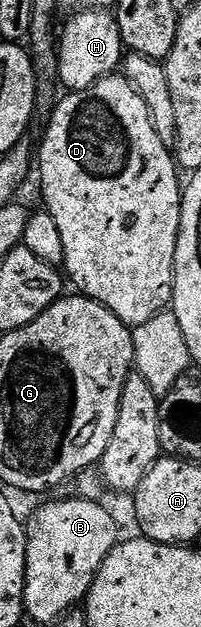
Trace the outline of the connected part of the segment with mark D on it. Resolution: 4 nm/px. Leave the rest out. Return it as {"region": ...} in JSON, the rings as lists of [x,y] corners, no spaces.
{"region":[[[122,73],[104,75],[90,88],[90,95],[99,106],[99,112],[76,127],[74,101],[60,101],[51,119],[55,127],[48,129],[43,148],[37,151],[37,171],[39,167],[43,174],[46,210],[57,221],[57,229],[61,229],[61,245],[65,245],[62,266],[66,278],[70,282],[72,279],[88,299],[96,299],[134,329],[155,318],[173,299],[175,250],[183,220],[183,191],[175,173],[177,160],[159,136],[147,100],[127,76]]]}

